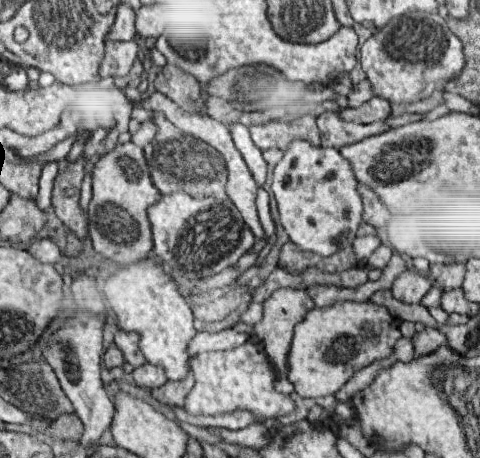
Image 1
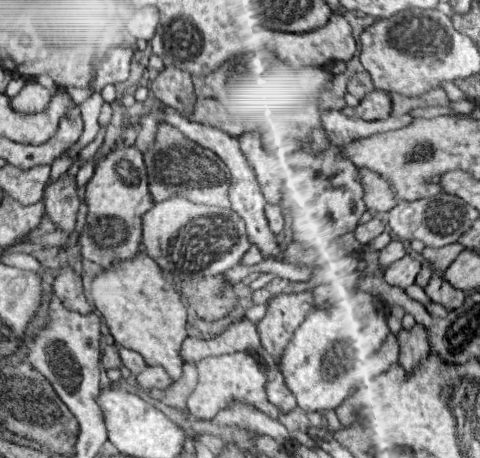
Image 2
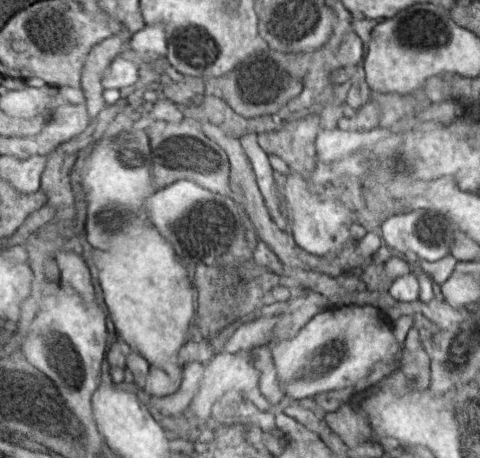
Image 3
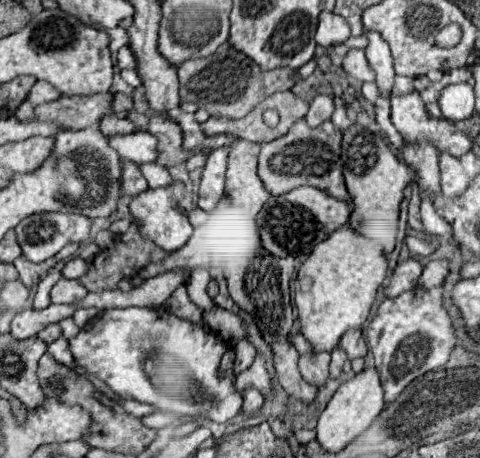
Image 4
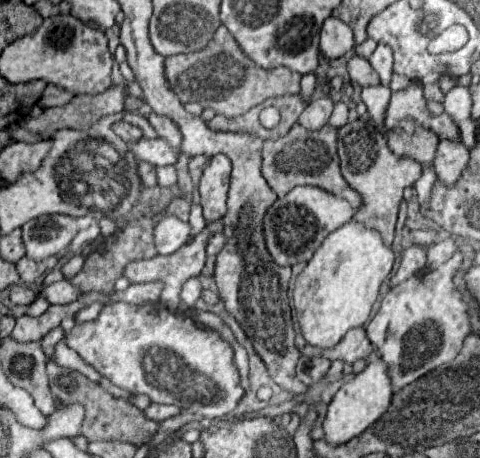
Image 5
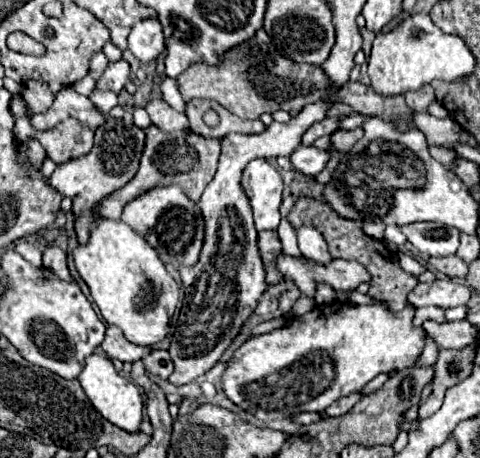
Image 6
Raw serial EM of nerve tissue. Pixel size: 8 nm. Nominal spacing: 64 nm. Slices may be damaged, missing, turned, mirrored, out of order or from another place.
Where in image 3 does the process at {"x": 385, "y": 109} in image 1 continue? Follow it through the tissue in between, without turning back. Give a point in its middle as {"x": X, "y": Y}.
{"x": 368, "y": 118}

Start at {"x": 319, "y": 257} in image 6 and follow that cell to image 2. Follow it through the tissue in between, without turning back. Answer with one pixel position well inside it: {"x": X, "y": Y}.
{"x": 325, "y": 208}

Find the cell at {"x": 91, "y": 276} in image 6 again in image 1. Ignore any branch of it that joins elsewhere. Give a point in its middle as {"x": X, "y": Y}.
{"x": 145, "y": 301}

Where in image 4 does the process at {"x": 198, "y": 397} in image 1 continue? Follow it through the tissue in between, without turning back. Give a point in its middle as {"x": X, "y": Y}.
{"x": 257, "y": 374}

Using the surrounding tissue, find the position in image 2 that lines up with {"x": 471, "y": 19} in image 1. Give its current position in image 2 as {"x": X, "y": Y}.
{"x": 476, "y": 17}

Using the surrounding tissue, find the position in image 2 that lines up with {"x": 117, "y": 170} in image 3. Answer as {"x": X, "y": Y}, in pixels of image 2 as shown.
{"x": 114, "y": 184}

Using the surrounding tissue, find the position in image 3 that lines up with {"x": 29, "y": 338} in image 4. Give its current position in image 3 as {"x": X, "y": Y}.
{"x": 439, "y": 336}

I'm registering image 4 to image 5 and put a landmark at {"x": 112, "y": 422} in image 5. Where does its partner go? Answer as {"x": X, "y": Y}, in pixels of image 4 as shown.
{"x": 110, "y": 431}

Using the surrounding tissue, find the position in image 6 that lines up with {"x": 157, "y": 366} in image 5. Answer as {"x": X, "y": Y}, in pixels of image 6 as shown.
{"x": 324, "y": 368}

